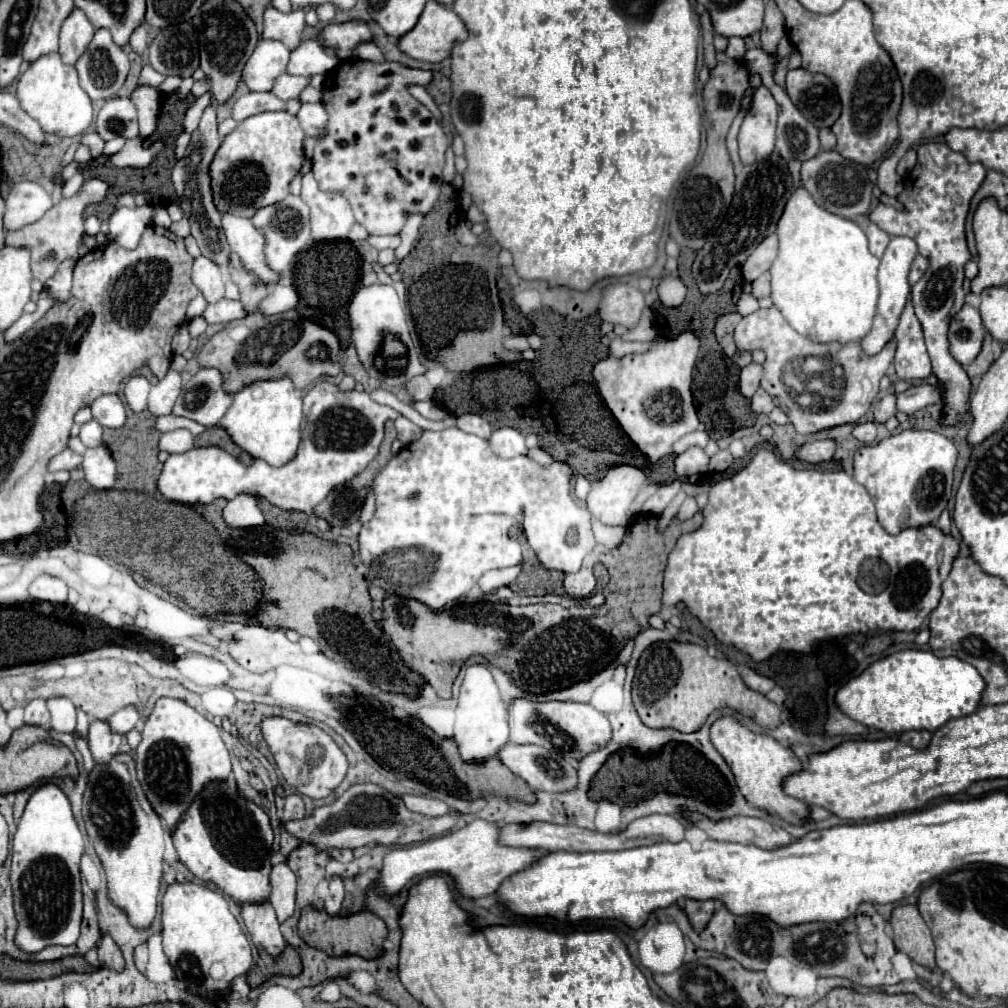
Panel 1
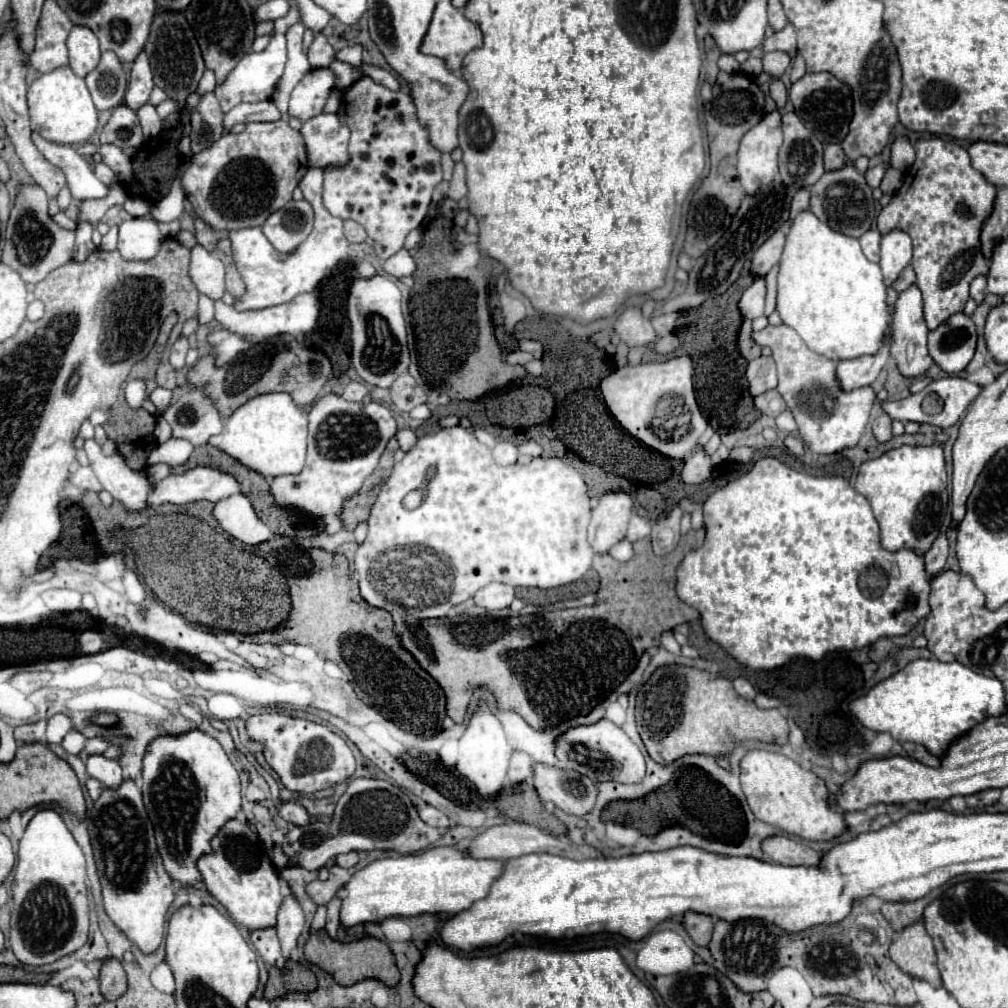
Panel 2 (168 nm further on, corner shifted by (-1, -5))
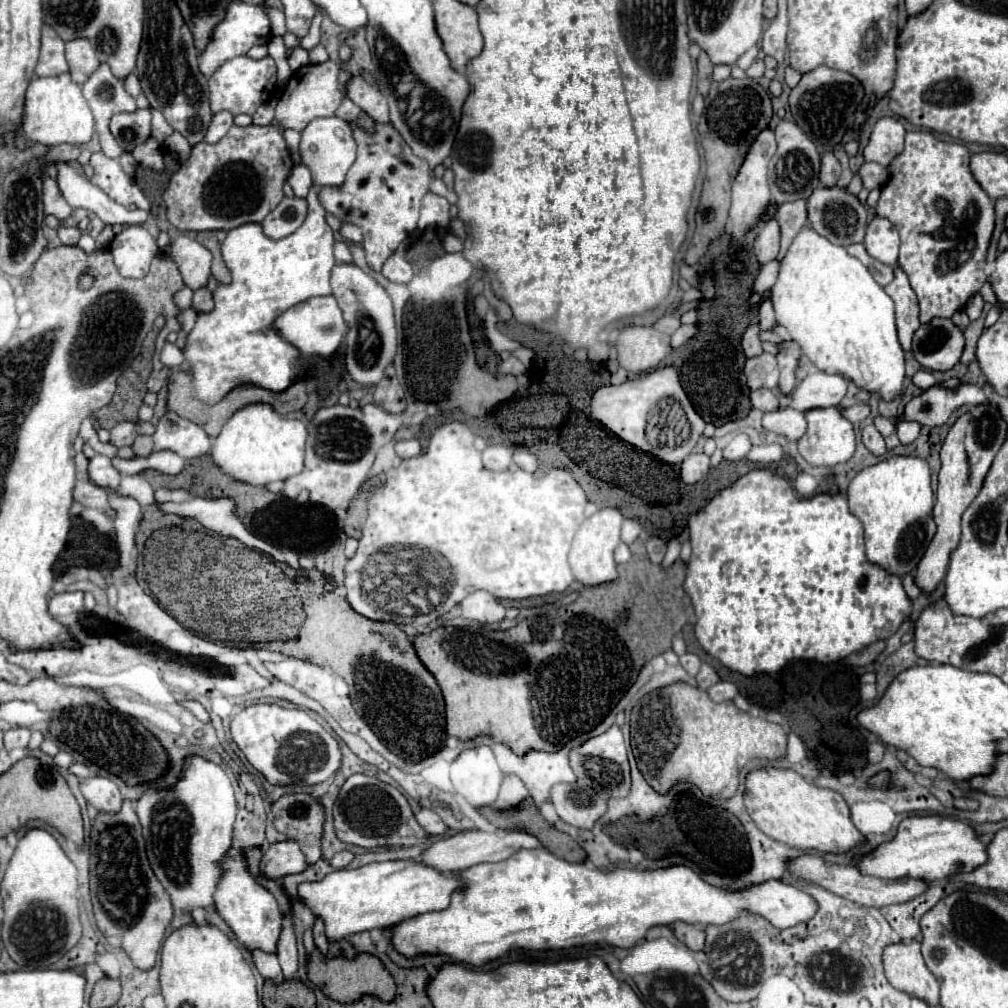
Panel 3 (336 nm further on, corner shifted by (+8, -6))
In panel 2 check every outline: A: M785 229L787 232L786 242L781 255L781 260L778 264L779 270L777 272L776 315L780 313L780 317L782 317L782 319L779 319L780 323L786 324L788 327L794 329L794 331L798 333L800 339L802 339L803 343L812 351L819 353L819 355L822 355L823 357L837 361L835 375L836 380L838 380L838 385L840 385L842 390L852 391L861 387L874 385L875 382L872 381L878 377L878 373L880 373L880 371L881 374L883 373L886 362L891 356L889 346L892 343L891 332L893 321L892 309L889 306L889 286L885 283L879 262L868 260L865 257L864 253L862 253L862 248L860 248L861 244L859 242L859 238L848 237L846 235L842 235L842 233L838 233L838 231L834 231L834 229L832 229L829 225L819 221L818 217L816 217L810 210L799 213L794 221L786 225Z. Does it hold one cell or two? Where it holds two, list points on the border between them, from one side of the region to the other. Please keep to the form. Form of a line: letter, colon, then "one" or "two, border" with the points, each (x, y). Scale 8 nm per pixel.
A: two, border (889, 345), (887, 343), (884, 344), (873, 354), (837, 361)

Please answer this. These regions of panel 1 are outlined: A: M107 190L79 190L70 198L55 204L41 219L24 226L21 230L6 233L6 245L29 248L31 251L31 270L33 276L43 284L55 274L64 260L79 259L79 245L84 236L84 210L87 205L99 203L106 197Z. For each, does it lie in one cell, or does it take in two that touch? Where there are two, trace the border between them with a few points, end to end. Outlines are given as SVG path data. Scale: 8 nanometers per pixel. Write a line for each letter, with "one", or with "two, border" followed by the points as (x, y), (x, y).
A: one

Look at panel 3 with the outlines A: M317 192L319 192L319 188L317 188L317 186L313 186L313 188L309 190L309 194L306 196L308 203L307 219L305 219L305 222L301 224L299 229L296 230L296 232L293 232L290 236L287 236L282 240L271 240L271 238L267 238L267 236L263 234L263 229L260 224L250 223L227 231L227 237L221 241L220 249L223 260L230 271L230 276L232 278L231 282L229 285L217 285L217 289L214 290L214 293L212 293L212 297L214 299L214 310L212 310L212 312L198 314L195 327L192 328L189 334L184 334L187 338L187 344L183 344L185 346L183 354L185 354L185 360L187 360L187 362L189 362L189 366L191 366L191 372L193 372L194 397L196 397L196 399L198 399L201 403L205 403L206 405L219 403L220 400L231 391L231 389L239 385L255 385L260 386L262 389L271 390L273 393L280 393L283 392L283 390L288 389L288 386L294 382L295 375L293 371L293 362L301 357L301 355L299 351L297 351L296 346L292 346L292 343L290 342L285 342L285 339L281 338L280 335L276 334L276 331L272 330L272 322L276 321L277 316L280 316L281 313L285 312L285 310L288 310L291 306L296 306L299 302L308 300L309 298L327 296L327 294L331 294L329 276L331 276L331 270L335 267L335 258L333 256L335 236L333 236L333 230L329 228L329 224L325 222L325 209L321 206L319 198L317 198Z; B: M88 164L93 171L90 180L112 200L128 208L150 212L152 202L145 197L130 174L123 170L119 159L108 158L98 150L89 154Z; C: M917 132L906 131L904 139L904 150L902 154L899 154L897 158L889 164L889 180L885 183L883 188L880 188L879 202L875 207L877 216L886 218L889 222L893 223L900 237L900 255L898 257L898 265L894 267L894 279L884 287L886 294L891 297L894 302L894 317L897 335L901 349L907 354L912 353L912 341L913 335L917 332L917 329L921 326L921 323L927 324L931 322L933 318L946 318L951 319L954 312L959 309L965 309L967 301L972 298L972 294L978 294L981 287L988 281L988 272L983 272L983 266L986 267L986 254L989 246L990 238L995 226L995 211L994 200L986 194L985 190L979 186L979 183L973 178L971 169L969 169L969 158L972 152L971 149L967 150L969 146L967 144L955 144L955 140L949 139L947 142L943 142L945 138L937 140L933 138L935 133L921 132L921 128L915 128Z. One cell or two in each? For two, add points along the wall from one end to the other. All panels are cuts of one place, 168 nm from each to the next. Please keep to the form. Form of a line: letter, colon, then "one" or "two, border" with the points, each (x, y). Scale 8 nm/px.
A: one
B: one
C: two, border (897, 266), (906, 275), (910, 287), (914, 291), (919, 309), (918, 318), (922, 322)

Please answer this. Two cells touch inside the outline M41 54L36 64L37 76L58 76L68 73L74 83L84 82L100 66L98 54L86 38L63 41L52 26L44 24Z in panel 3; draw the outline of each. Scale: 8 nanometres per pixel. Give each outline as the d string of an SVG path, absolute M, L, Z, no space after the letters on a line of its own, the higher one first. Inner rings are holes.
M44 24L41 35L41 54L36 64L37 76L58 76L68 73L65 44L52 26Z
M75 38L73 41L64 41L64 44L68 74L74 83L83 85L100 66L98 54L86 38Z

